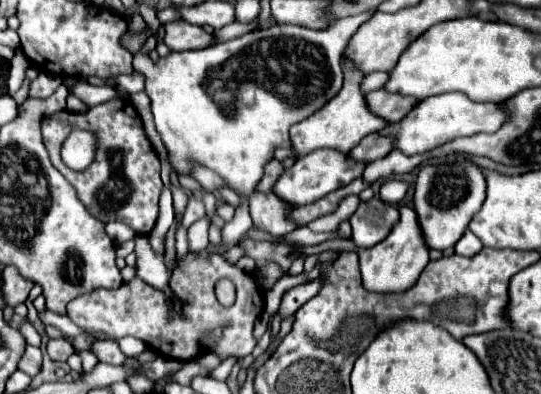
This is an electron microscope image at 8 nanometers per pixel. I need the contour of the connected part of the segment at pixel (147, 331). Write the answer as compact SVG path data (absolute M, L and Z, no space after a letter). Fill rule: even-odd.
M207 250L201 252L189 252L183 260L175 260L171 268L171 278L169 278L171 290L183 300L181 312L169 310L167 298L161 290L155 290L153 286L145 284L143 280L129 280L121 284L117 290L95 290L89 294L83 294L75 298L67 306L67 316L83 330L87 332L101 332L109 336L111 340L121 340L125 336L133 336L143 340L151 350L161 356L174 360L187 362L201 356L203 352L213 352L219 358L229 358L237 356L243 358L251 354L255 348L255 338L253 338L253 324L263 312L263 296L261 290L255 288L251 278L241 272L239 268L227 264L227 260L221 254L211 254ZM227 276L233 280L237 288L237 300L233 306L225 308L217 302L215 298L215 282L219 278ZM225 326L223 336L215 342L213 348L203 348L201 338L207 332L213 332L215 328Z

